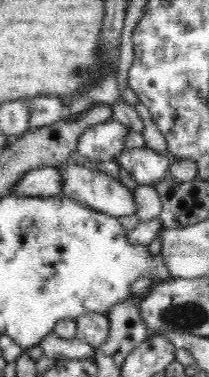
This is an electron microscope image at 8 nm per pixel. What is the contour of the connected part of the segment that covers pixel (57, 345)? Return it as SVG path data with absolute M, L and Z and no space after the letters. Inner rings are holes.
M54 333L41 338L38 347L43 355L58 360L93 358L95 348L80 338L62 338Z

